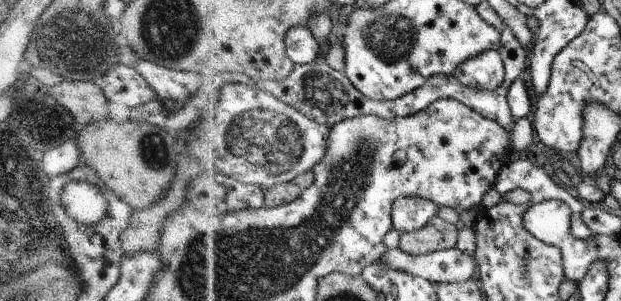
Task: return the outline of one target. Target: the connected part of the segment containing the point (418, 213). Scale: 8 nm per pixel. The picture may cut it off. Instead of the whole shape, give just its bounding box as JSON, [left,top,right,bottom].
[393,198,441,235]

